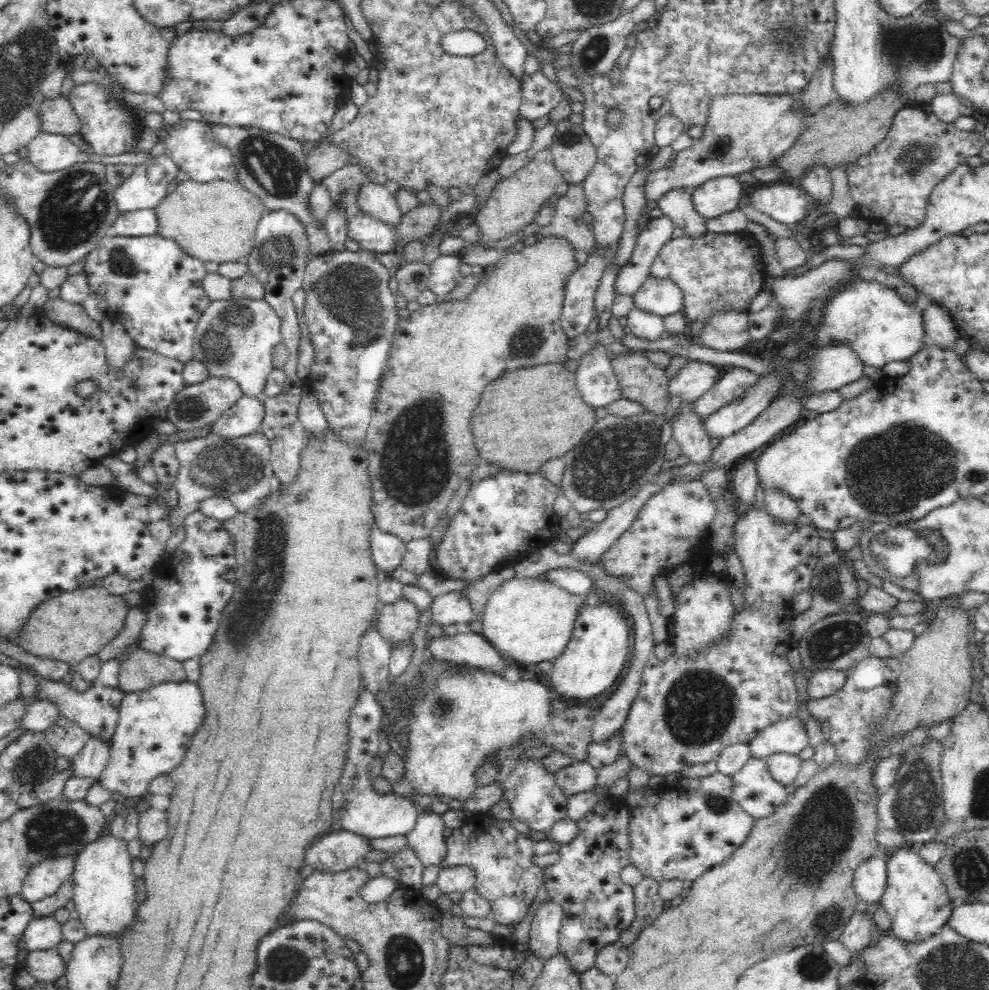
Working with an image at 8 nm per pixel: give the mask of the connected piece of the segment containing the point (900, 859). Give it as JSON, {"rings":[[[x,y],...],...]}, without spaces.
{"rings":[[[897,846],[892,854],[888,854],[885,875],[886,882],[880,901],[888,911],[892,919],[891,927],[898,937],[906,941],[921,941],[947,922],[953,907],[940,873],[920,856],[916,846]]]}

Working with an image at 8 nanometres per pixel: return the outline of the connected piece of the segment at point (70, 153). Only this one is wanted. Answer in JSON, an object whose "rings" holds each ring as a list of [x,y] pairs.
{"rings":[[[40,132],[28,142],[27,159],[40,172],[54,172],[77,162],[94,160],[91,152],[80,151],[67,136]]]}

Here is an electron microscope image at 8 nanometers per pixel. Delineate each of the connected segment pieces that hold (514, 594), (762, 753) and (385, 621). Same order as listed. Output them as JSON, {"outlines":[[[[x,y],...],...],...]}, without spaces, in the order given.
{"outlines":[[[[512,578],[506,580],[488,599],[482,613],[481,622],[476,625],[477,630],[499,652],[499,655],[508,661],[517,661],[521,664],[538,664],[543,660],[554,660],[566,648],[567,642],[582,606],[584,597],[571,594],[557,585],[537,578]]],[[[796,717],[767,726],[749,744],[751,758],[768,758],[770,754],[794,754],[808,748],[807,728]]],[[[402,597],[379,607],[377,630],[392,645],[410,639],[418,629],[420,611],[414,601]]]]}

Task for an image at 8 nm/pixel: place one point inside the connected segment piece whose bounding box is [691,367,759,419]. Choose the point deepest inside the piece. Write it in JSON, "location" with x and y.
{"location":[735,383]}

